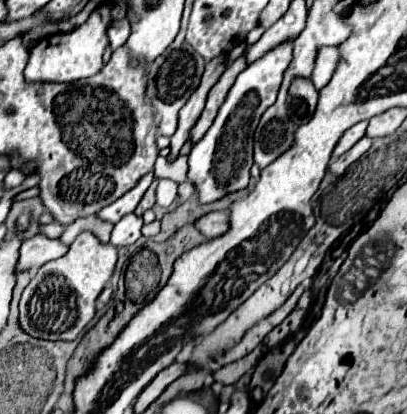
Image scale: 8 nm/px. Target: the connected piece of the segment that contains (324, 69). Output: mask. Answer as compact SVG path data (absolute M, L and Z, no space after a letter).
M320 47L318 55L316 55L316 67L312 69L312 83L314 87L320 91L332 77L336 63L338 63L340 55L336 49L332 47Z

